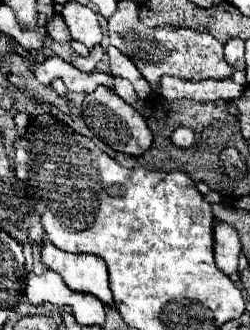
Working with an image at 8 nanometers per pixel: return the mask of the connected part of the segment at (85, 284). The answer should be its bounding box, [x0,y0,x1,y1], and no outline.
[41,241,113,303]

